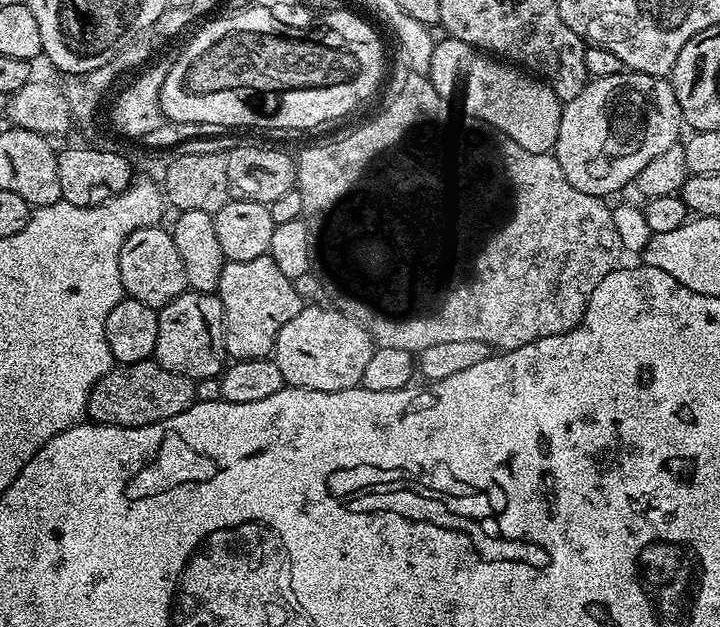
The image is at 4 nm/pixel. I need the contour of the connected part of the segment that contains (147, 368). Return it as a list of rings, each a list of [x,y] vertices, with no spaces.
[[[149,358],[133,364],[116,364],[101,380],[97,380],[88,393],[86,416],[94,424],[141,428],[174,418],[194,403],[197,399],[193,380],[174,374]]]

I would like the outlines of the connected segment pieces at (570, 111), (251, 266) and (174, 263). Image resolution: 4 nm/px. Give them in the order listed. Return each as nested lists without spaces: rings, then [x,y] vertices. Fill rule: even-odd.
[[[622,70],[606,78],[589,79],[588,85],[578,94],[578,98],[563,105],[558,126],[558,138],[554,155],[562,166],[564,177],[578,190],[591,196],[608,198],[611,192],[633,183],[636,175],[665,150],[670,150],[680,139],[682,117],[678,98],[667,79],[650,74]]]
[[[267,255],[250,262],[227,261],[218,295],[224,311],[224,350],[233,361],[263,360],[275,349],[276,335],[300,312],[302,301],[293,280]]]
[[[164,226],[135,228],[122,242],[118,270],[122,274],[125,293],[131,299],[157,310],[165,308],[188,288],[186,269],[182,266],[178,246],[174,246],[172,233]]]

